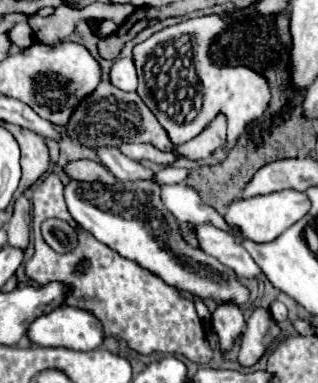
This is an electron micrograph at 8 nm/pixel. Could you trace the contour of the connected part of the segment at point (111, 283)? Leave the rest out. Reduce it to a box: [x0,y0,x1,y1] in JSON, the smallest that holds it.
[25,174,213,364]

